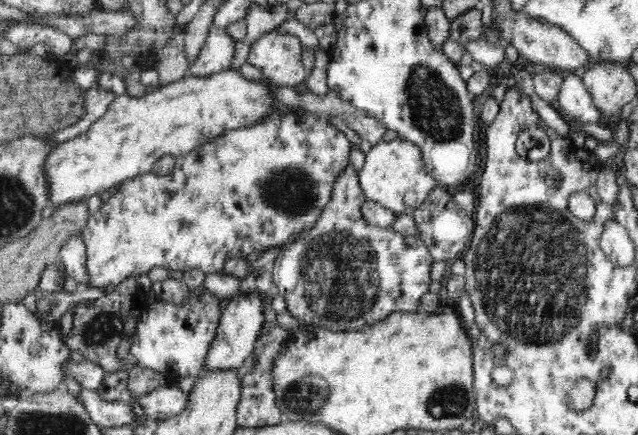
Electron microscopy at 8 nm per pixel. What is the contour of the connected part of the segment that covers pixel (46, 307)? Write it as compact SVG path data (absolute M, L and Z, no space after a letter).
M81 283L75 292L64 289L48 293L37 288L27 295L21 302L39 321L46 323L59 322L61 316L71 312L72 308L85 300L96 300L105 296L107 288L83 287Z

